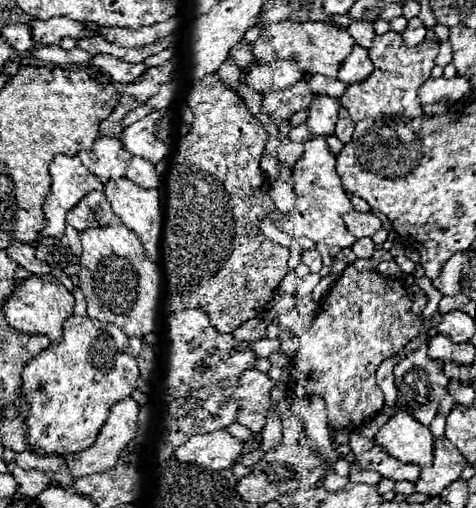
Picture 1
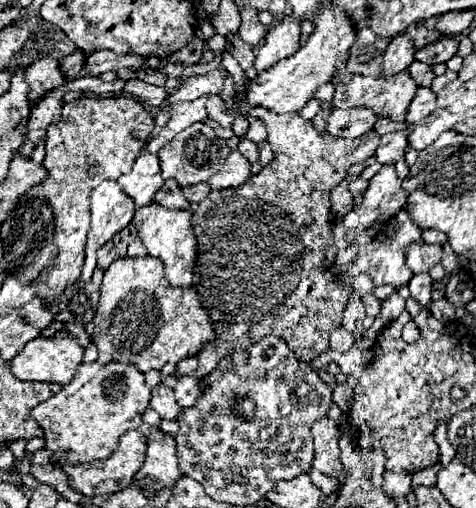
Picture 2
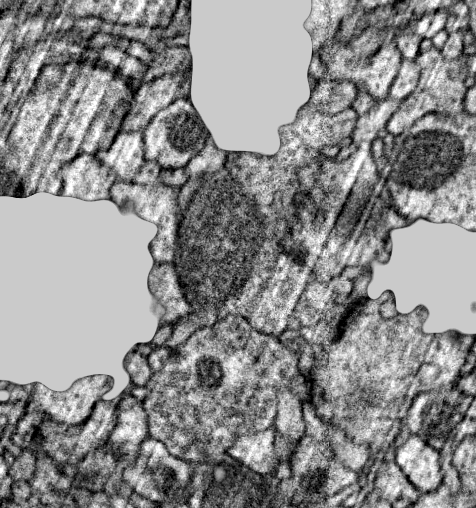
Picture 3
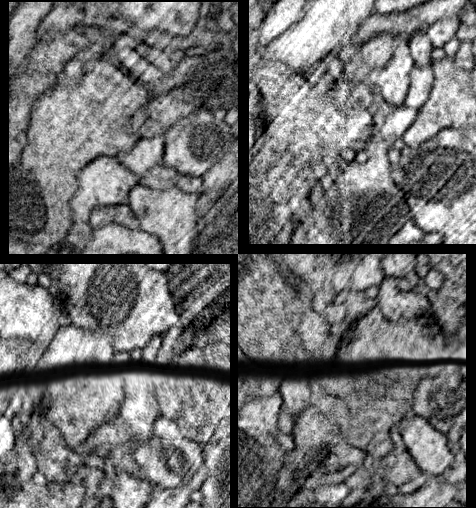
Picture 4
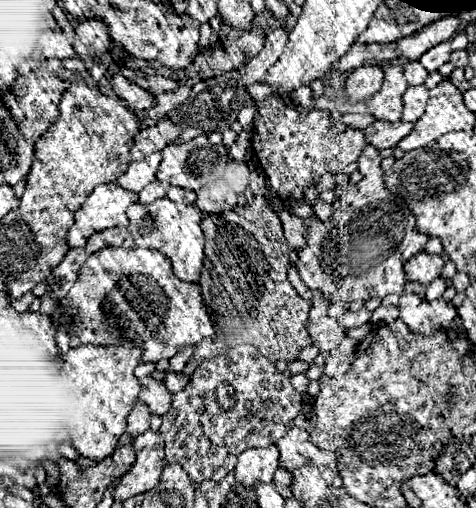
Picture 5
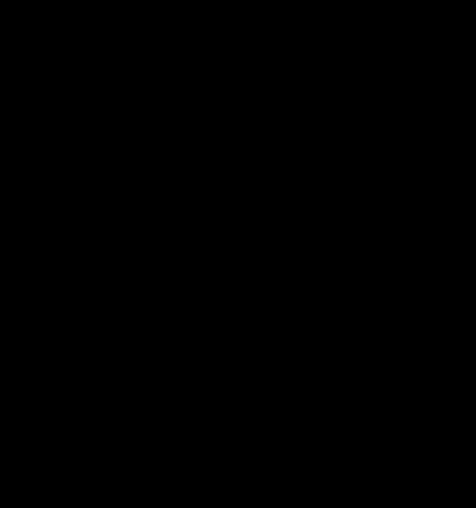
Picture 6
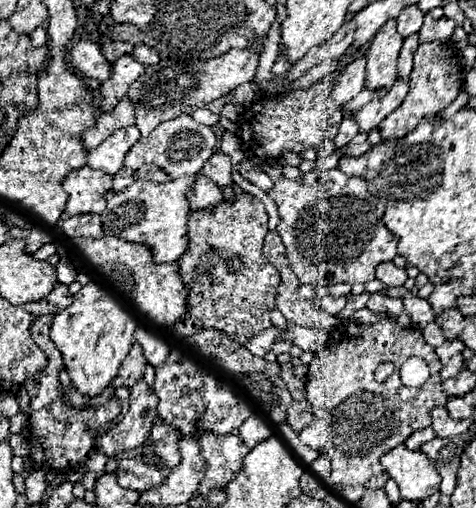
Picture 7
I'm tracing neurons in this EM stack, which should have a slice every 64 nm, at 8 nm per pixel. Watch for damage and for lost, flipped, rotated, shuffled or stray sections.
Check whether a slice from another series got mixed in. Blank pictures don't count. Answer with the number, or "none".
none

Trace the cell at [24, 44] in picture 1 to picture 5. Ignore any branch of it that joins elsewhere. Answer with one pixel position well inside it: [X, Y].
[92, 39]

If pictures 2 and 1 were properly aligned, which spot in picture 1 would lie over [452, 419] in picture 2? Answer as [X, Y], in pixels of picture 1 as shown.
[391, 367]

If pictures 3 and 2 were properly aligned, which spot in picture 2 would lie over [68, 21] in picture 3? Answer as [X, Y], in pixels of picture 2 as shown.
[83, 57]

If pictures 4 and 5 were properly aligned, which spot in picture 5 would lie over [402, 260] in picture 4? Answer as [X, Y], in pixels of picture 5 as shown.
[425, 260]

